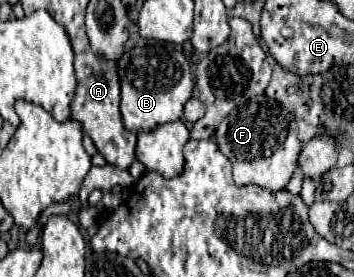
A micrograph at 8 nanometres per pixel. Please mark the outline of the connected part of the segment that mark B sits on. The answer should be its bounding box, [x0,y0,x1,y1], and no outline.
[119,29,193,131]

